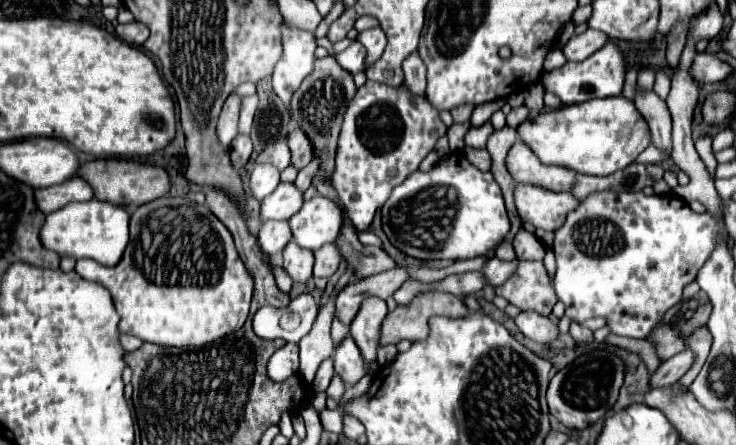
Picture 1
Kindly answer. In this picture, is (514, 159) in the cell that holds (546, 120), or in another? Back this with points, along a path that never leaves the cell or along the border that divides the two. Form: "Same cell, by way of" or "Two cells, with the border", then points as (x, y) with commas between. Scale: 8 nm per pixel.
Two cells, with the border (519, 139), (523, 140), (543, 163), (568, 167), (578, 174)

